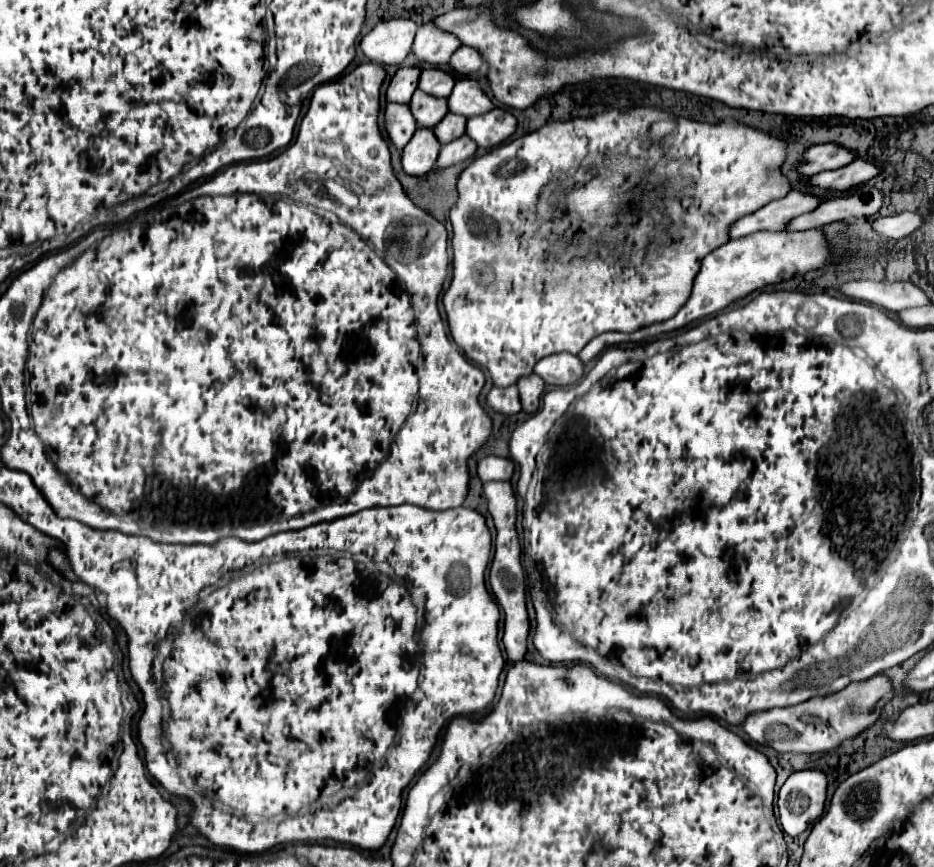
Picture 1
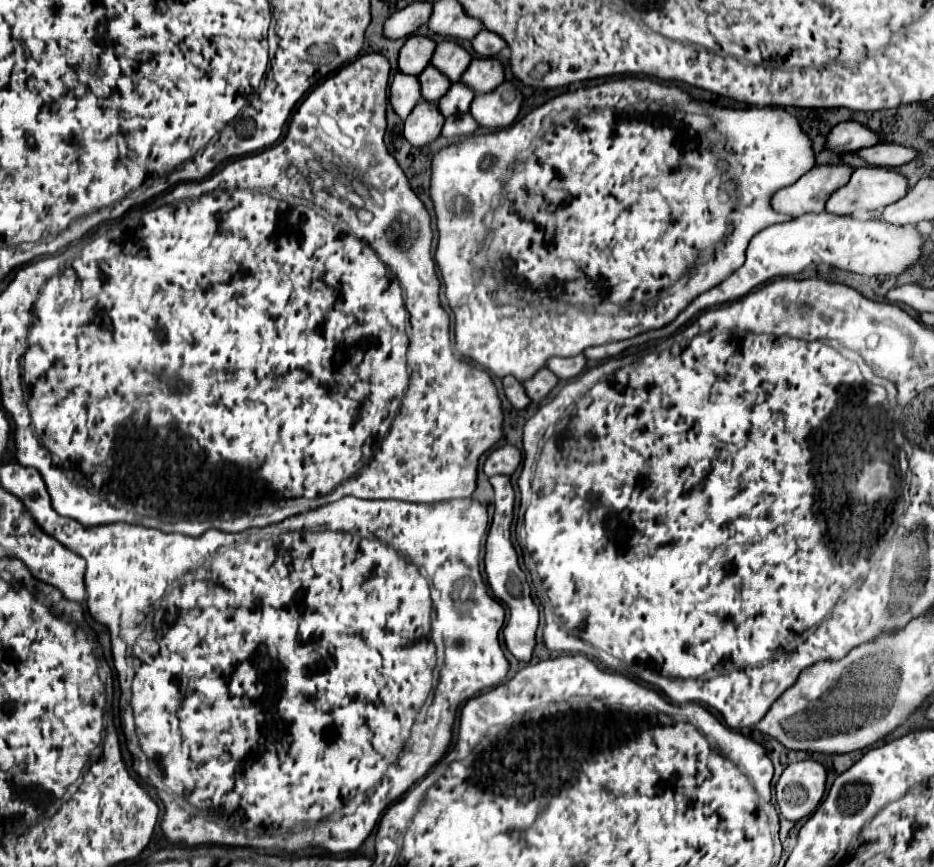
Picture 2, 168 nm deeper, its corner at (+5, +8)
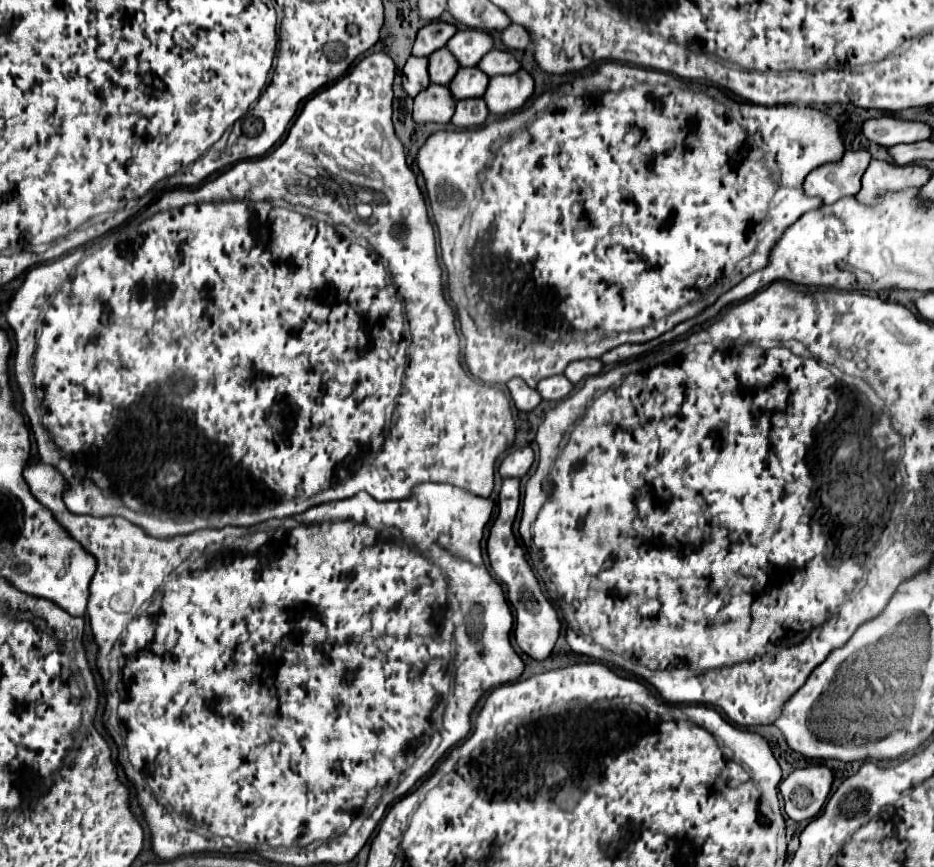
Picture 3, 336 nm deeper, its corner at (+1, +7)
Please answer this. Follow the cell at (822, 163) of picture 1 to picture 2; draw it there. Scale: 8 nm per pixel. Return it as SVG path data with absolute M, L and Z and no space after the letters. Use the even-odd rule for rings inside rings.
M845 121L831 129L825 141L825 149L829 149L835 155L841 155L841 153L859 151L863 147L873 147L877 143L881 143L881 137L877 133L869 131L867 127L855 121Z

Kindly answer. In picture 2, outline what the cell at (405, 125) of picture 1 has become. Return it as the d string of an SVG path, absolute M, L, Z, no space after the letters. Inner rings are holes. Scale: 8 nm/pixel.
M397 73L389 89L389 103L393 111L399 115L399 119L405 121L409 111L419 103L419 99L421 99L421 91L417 77Z

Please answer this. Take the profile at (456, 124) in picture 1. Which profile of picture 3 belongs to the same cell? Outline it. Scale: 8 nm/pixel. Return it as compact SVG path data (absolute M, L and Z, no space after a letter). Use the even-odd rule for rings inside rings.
M477 66L475 68L459 68L455 78L451 80L449 88L457 100L461 98L473 98L473 96L483 96L487 90L489 76L481 72Z

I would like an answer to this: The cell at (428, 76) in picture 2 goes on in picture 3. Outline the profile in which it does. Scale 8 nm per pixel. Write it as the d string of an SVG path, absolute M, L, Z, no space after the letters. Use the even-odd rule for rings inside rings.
M439 48L429 56L429 76L433 84L449 84L453 80L453 76L459 70L459 62L455 62L455 58L451 56L451 52L447 52L447 48Z

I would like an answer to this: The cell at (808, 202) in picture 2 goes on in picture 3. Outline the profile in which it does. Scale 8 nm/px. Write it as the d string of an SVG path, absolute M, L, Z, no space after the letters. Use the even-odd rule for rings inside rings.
M847 150L835 164L825 164L805 178L805 194L819 196L825 204L833 204L843 196L853 196L861 188L861 176L871 162L867 150Z

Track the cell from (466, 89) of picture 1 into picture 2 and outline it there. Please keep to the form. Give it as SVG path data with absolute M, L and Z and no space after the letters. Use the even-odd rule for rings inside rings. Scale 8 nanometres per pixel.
M473 59L461 77L461 83L475 93L491 93L505 79L503 65L497 59Z

